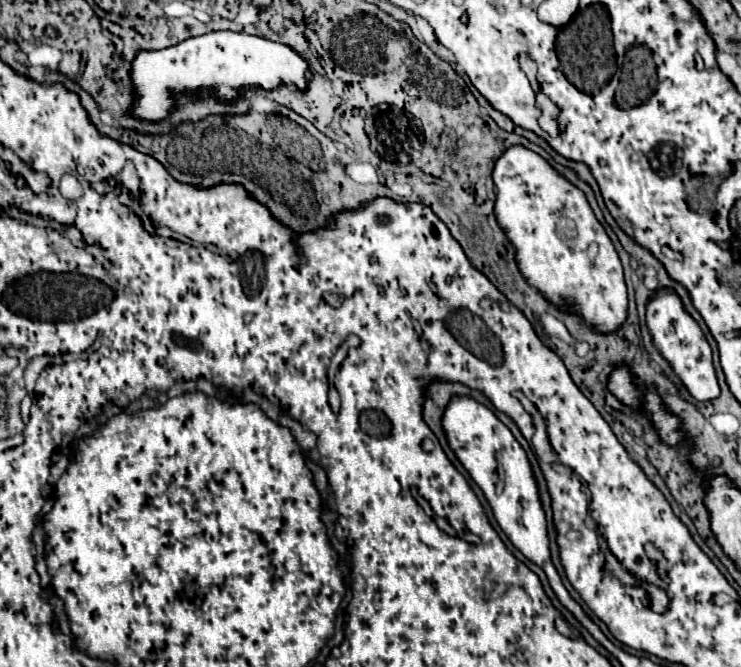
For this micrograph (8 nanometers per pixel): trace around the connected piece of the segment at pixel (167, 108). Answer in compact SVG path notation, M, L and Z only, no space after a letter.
M208 32L170 48L140 50L130 64L132 104L126 114L138 120L162 122L176 112L180 94L198 100L212 96L224 104L234 104L240 92L250 86L276 90L280 84L292 84L304 92L308 74L308 62L286 44L240 32Z

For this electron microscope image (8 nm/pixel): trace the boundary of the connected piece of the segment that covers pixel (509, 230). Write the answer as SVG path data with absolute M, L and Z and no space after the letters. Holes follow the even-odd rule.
M524 146L508 148L496 160L492 178L498 188L494 214L514 244L518 266L530 286L560 308L574 304L574 310L600 332L618 330L628 309L624 274L620 258L586 196L552 170L544 158ZM542 278L550 278L558 286L544 284Z

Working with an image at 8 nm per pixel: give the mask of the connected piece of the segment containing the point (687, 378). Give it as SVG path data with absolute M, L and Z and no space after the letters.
M670 290L656 292L654 300L650 300L650 304L648 304L646 322L648 322L650 332L654 332L656 348L672 364L674 372L680 376L680 380L684 382L688 392L700 402L716 398L720 394L720 388L718 388L714 366L712 366L710 344L706 342L706 338L704 338L700 326L694 322L694 318L684 312L680 298Z

